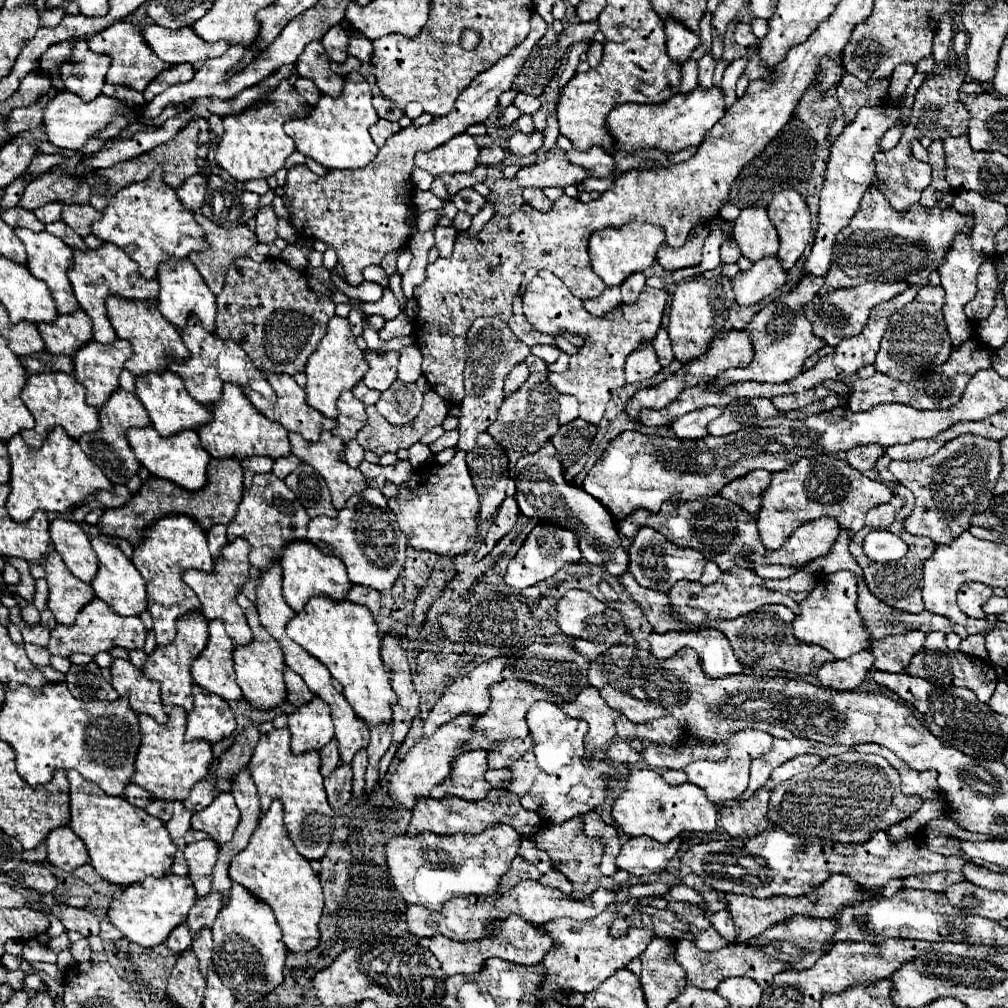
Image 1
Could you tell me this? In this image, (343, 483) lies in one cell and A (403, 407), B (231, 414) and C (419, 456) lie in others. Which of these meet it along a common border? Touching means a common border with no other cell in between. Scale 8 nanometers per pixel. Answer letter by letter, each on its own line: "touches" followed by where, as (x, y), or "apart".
A: apart
B: touches (288, 441)
C: apart

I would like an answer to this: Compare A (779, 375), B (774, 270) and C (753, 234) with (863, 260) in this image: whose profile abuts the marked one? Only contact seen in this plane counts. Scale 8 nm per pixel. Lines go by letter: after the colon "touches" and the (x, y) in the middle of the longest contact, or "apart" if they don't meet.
A: touches (821, 285)
B: apart
C: apart

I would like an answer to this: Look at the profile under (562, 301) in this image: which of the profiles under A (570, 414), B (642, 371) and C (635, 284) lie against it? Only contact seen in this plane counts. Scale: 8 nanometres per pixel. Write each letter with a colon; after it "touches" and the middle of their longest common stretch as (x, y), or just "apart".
A: touches (576, 399)
B: touches (628, 356)
C: touches (636, 298)

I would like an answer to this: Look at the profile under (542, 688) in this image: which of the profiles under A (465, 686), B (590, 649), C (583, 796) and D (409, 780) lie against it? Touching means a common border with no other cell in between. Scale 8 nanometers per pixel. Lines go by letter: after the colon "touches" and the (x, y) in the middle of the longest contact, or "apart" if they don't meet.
A: touches (489, 697)
B: touches (579, 653)
C: touches (529, 710)
D: touches (480, 732)

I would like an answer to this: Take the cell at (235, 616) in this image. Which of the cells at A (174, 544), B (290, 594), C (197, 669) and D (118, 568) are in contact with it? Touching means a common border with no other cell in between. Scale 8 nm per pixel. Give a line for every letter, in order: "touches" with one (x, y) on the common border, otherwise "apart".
A: touches (190, 587)
B: apart
C: touches (224, 629)
D: apart

